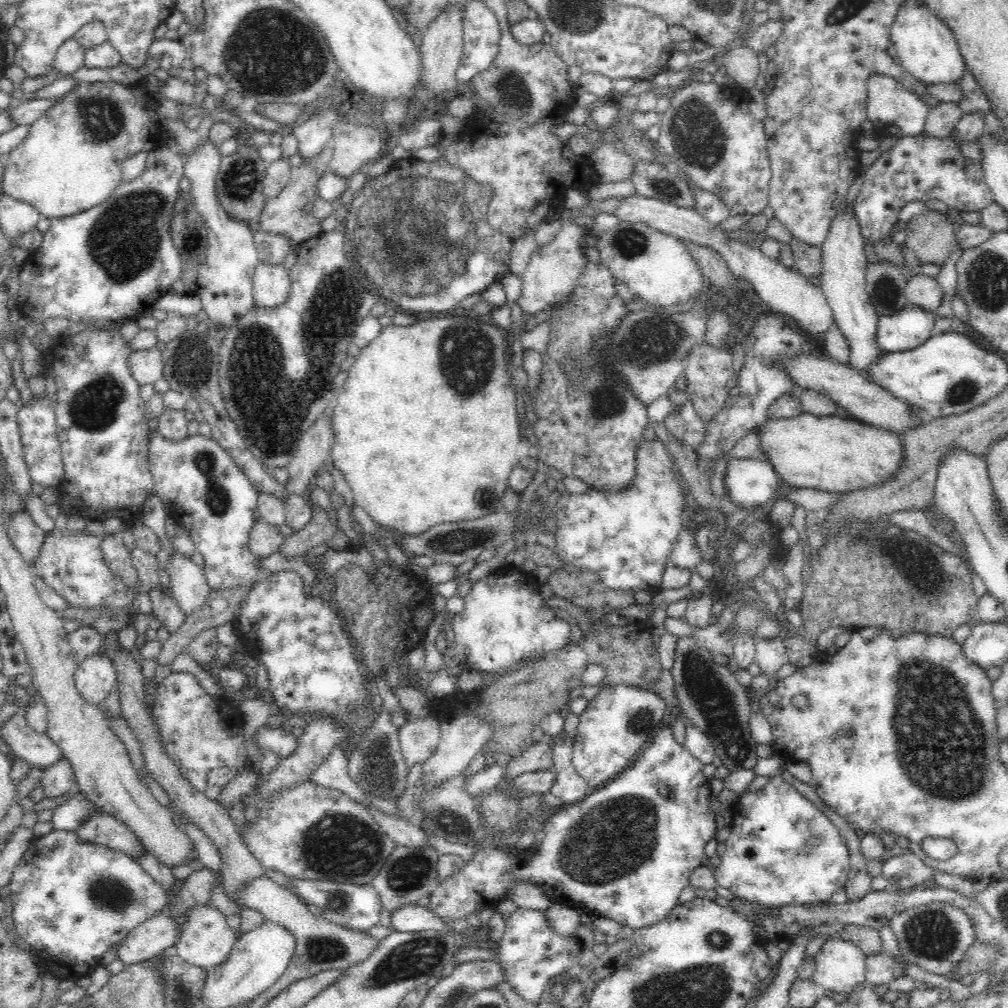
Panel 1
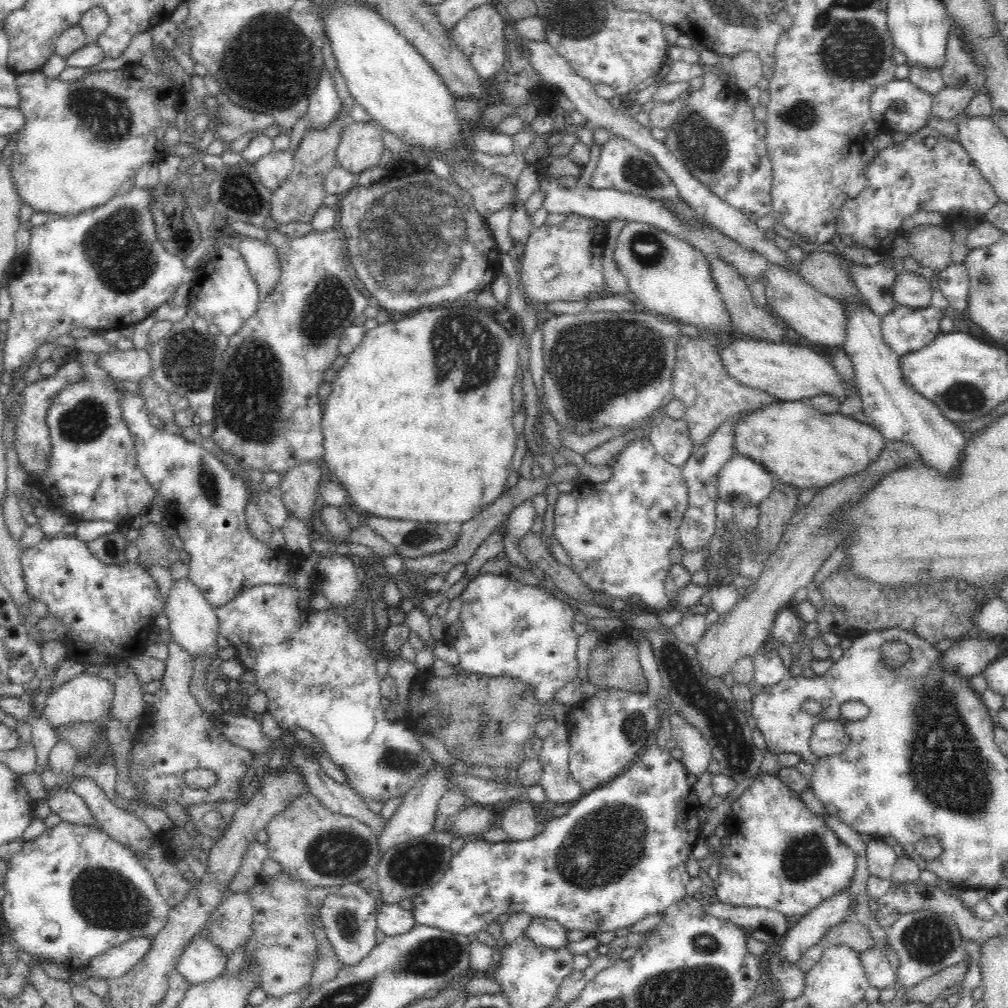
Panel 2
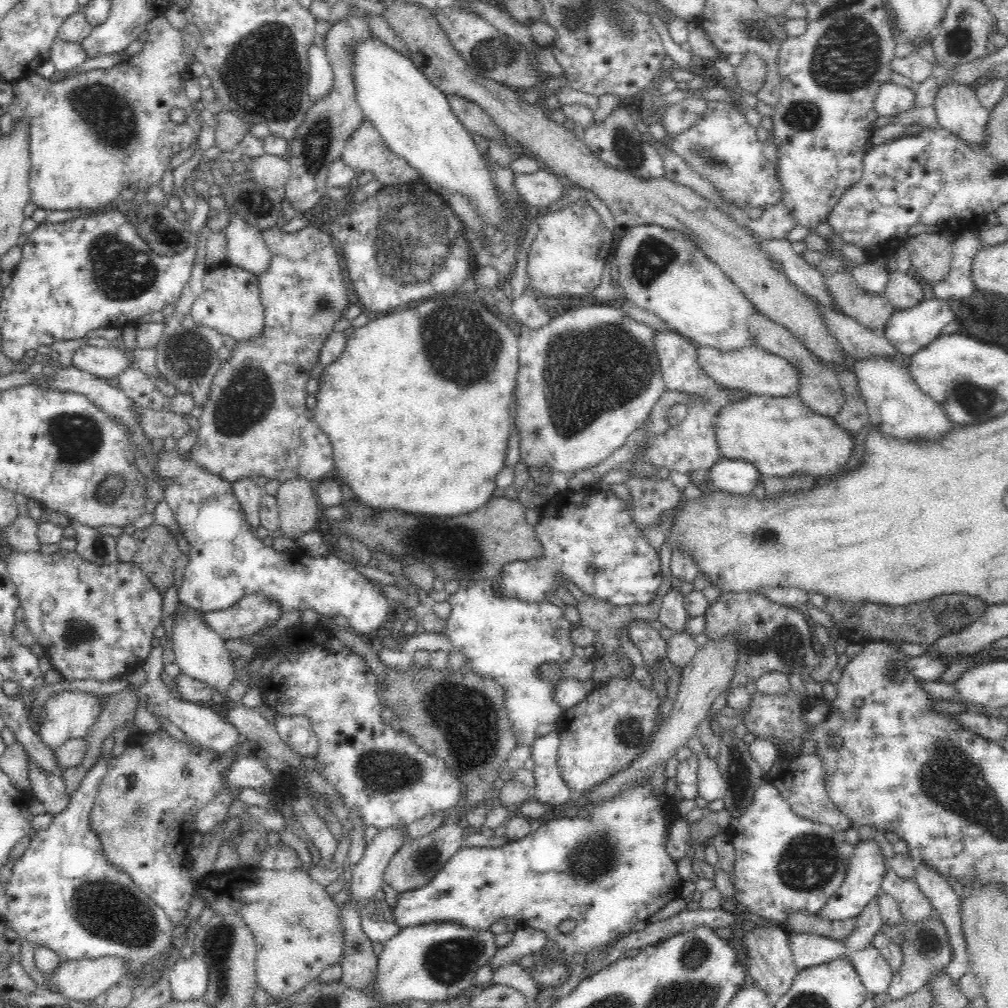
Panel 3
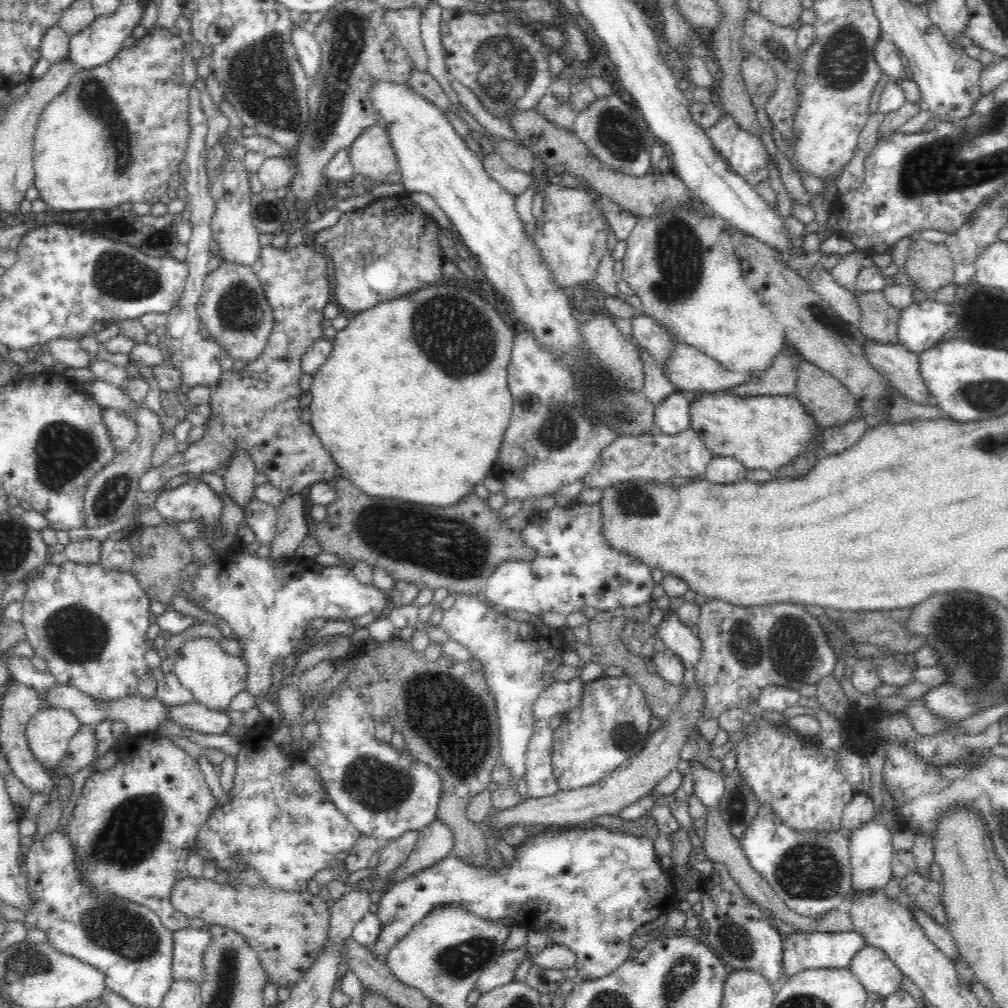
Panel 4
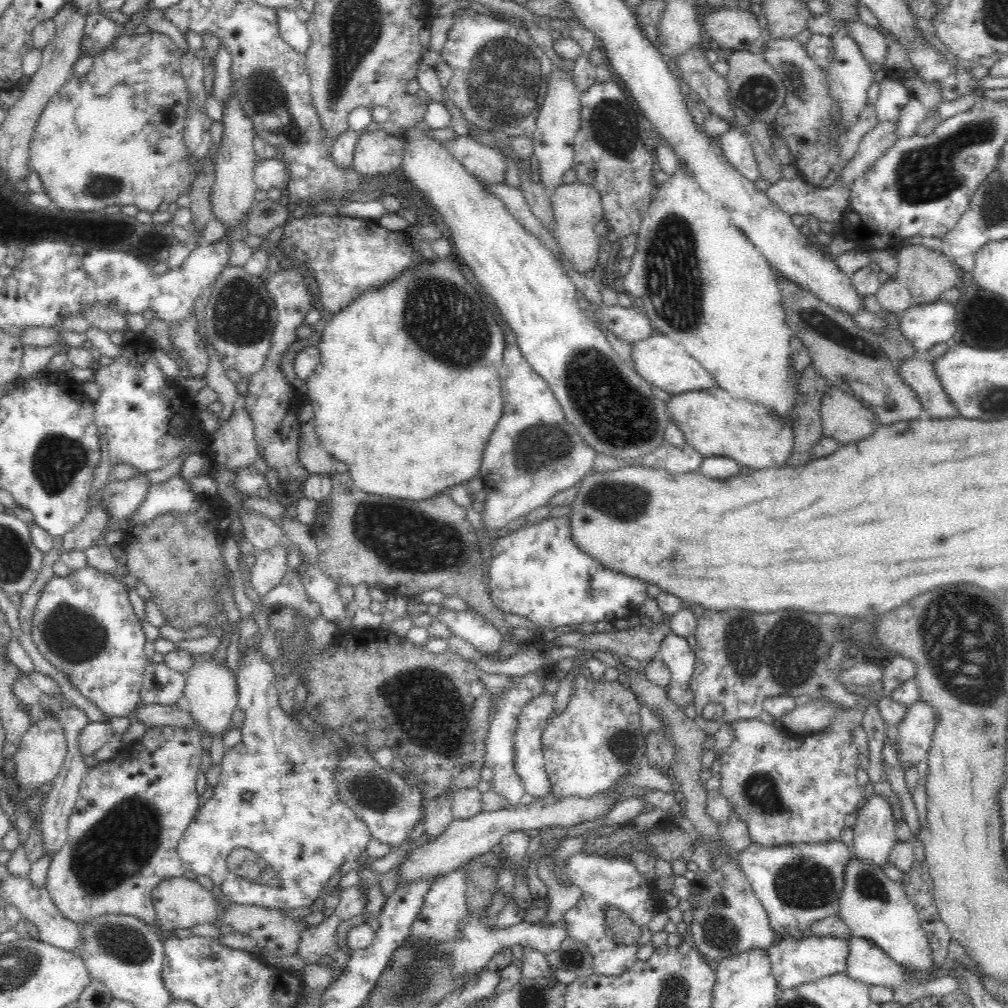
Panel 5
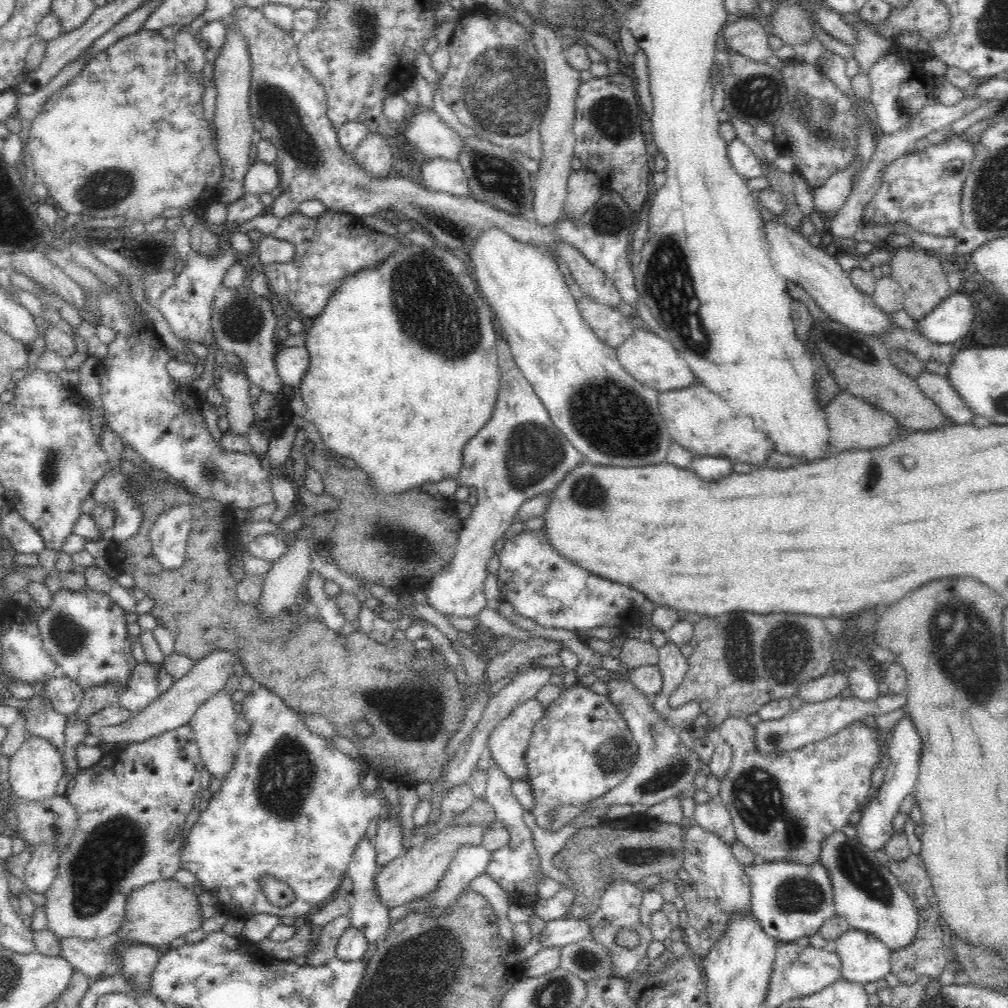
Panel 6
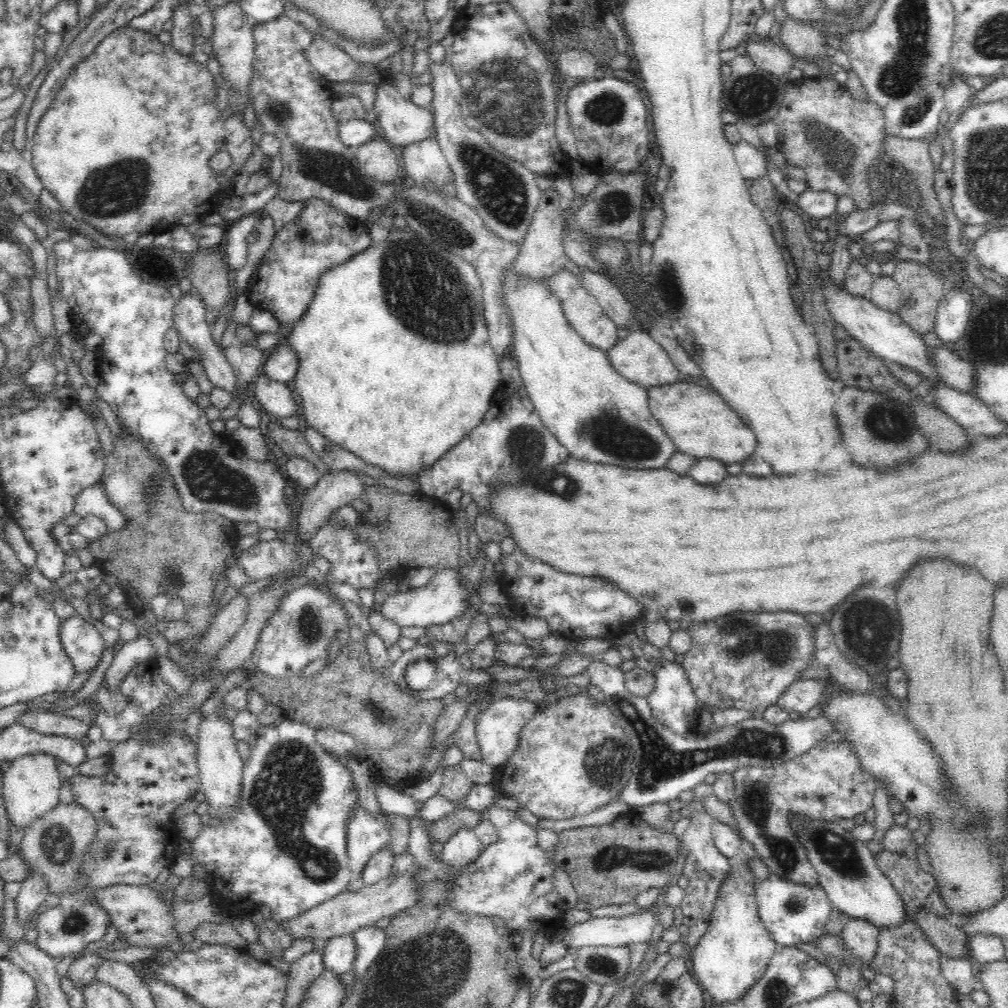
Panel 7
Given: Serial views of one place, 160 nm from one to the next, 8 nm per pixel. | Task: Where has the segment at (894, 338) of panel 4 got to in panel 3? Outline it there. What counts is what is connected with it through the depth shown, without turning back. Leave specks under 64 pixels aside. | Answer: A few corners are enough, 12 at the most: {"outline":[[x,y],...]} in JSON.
{"outline":[[834,254],[816,267],[840,310],[884,333],[897,309],[864,290]]}

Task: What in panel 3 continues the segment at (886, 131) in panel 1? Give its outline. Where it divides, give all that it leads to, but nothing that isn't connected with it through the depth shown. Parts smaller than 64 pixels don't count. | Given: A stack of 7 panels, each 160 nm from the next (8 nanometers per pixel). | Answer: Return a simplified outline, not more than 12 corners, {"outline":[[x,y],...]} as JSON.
{"outline":[[886,81],[873,108],[892,118],[908,111],[915,95]]}

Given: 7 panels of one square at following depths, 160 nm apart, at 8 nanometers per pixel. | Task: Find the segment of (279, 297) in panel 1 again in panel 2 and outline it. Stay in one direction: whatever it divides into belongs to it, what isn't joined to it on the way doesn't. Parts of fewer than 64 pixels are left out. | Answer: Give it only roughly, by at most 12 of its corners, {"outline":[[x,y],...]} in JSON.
{"outline":[[242,234],[233,244],[261,300],[280,278],[276,249]]}

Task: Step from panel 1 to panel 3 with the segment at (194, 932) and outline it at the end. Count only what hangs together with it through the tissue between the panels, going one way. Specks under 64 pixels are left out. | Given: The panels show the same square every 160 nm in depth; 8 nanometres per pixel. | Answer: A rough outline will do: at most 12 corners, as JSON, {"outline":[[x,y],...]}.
{"outline":[[178,959],[168,971],[172,1001],[200,999],[204,959]]}

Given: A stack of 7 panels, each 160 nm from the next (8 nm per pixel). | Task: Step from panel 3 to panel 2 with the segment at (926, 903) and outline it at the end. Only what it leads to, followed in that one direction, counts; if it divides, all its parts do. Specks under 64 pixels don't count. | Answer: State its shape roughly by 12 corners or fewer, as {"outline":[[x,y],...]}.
{"outline":[[867,838],[870,875],[893,882],[899,849]]}

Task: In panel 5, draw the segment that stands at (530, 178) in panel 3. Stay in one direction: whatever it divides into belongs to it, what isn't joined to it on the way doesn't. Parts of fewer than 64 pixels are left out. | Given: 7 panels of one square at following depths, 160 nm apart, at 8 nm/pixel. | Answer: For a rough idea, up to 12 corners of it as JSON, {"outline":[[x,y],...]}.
{"outline":[[457,136],[443,148],[466,171],[490,184],[504,183],[500,152]]}

